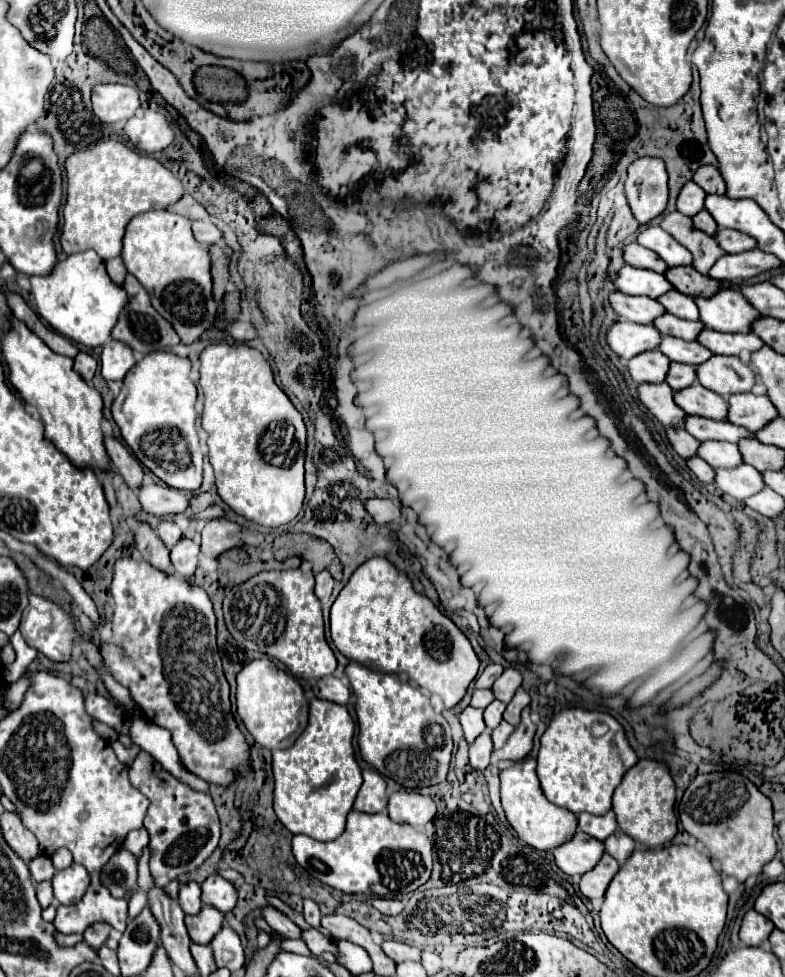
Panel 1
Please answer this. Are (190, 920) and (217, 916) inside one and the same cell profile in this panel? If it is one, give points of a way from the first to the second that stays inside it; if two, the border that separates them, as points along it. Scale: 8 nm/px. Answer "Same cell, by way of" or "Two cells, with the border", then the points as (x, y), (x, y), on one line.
Same cell, by way of (204, 921)

